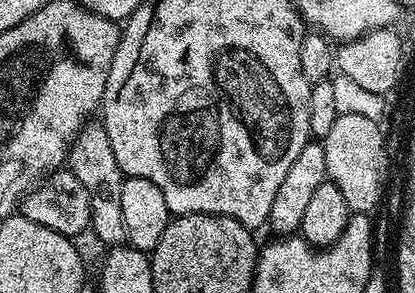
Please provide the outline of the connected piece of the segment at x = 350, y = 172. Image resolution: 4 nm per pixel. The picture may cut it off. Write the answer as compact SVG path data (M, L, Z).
M338 114L331 132L323 139L327 156L326 179L343 192L347 208L355 214L369 214L385 194L385 165L391 162L385 152L386 131L381 122L367 120L367 116Z

